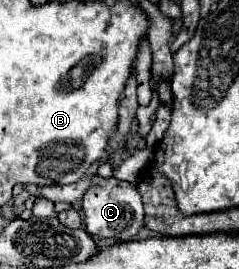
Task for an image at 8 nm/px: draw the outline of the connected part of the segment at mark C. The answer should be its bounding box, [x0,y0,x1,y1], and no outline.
[82,176,144,240]

